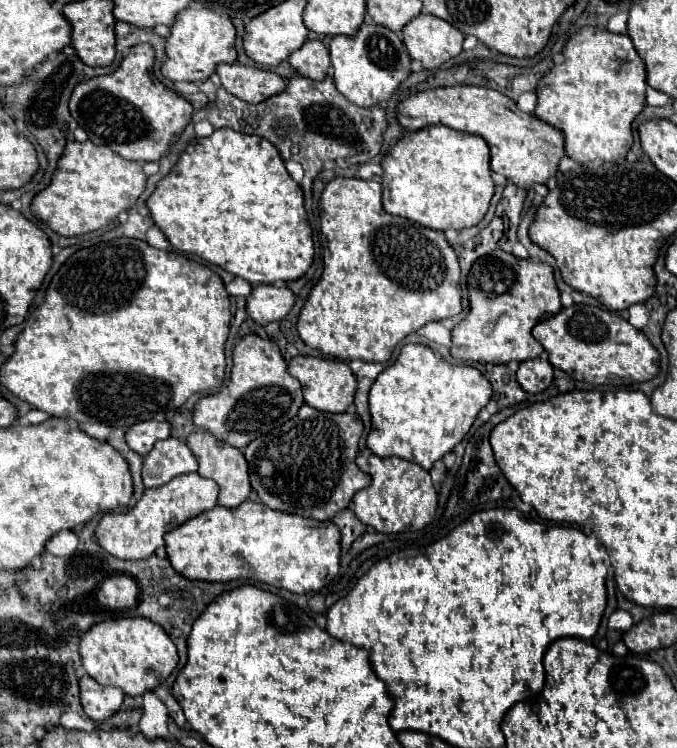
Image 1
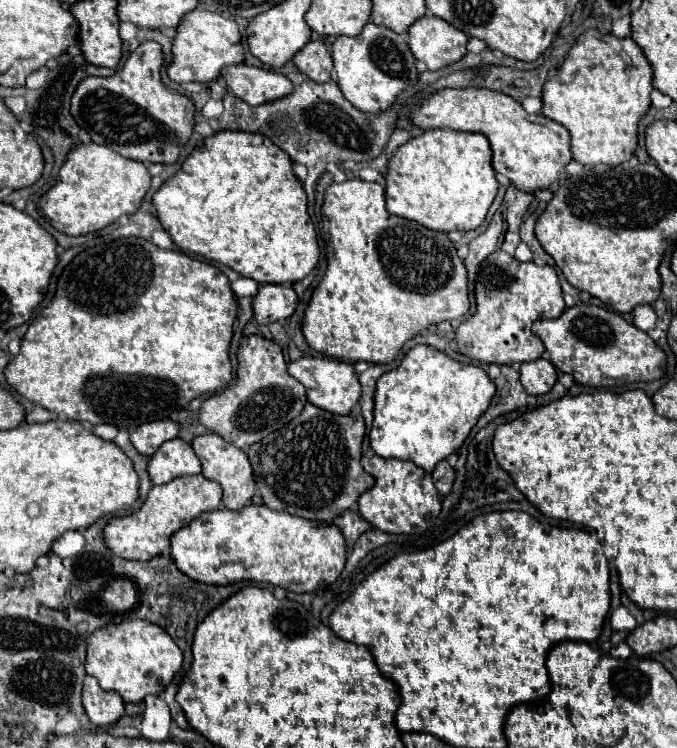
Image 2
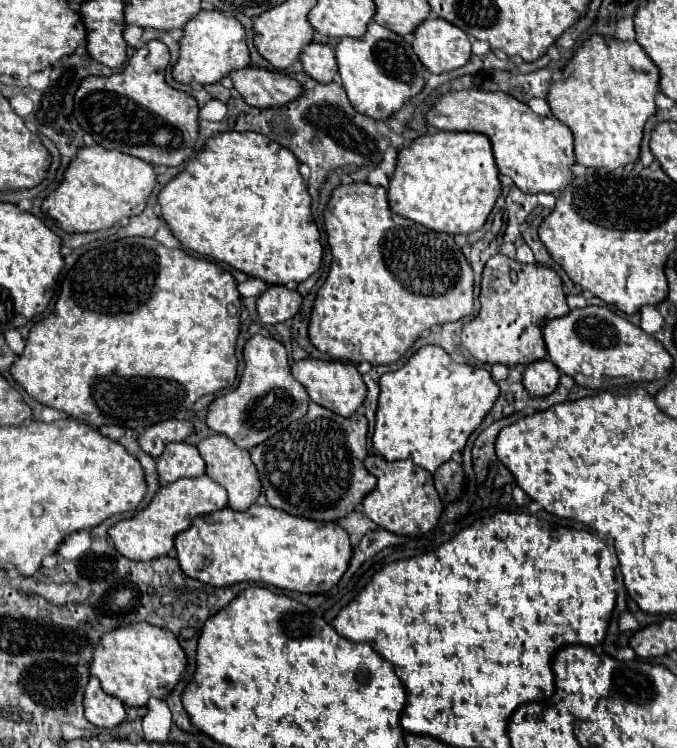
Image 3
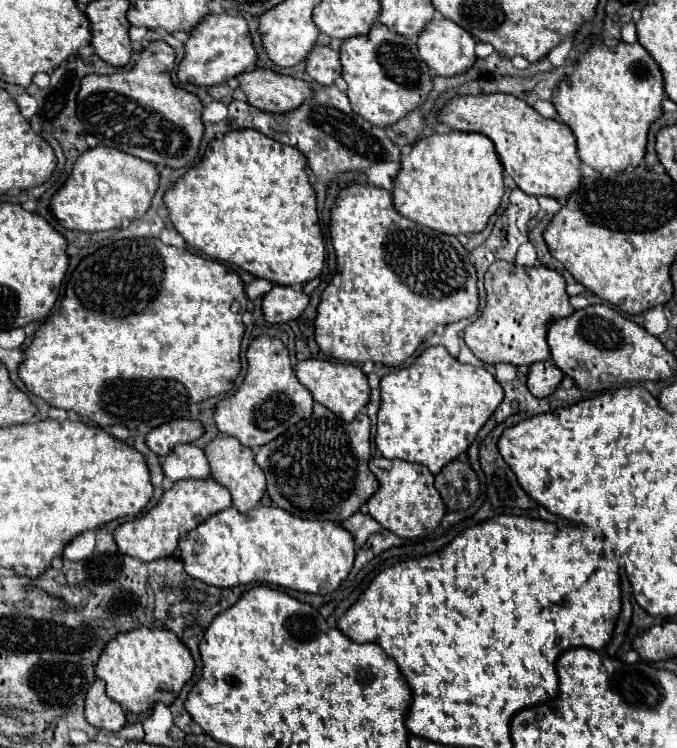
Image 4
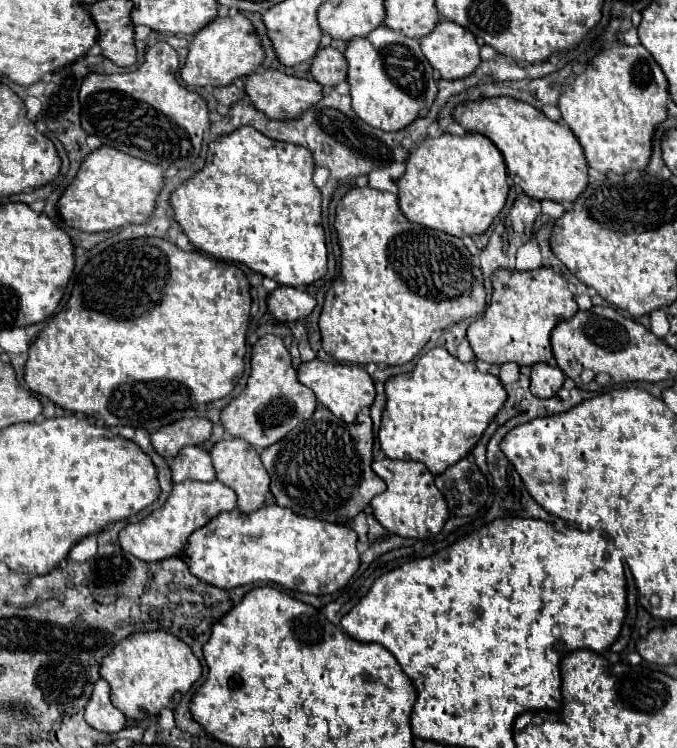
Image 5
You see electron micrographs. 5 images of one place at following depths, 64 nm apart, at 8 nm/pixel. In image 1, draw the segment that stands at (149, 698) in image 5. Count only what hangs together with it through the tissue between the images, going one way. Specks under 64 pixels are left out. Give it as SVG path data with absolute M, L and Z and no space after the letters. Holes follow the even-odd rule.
M116 618L92 626L80 642L84 670L102 686L116 686L126 696L156 690L178 666L178 650L170 636L146 618Z

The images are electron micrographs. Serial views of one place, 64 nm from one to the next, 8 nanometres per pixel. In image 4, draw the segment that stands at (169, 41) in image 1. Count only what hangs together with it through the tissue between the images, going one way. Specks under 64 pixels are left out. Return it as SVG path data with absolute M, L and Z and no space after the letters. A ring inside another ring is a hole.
M210 14L206 16L192 32L186 46L184 60L178 66L178 80L182 84L196 86L216 86L226 80L256 68L258 54L252 46L252 36L248 30L248 22L236 14Z

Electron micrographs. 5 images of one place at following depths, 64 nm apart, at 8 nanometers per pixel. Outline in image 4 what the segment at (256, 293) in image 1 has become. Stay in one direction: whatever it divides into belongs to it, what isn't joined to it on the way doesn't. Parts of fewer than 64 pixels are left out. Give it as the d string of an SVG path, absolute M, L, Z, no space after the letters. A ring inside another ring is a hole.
M274 286L262 300L264 318L272 324L284 324L296 320L306 306L310 304L310 296L292 286Z

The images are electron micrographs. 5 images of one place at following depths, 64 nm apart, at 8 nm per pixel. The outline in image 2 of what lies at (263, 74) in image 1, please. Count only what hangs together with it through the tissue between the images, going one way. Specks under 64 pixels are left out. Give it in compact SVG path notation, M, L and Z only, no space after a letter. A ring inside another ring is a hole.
M246 64L228 66L222 70L222 76L226 78L228 88L250 106L278 100L294 90L294 84L286 76Z

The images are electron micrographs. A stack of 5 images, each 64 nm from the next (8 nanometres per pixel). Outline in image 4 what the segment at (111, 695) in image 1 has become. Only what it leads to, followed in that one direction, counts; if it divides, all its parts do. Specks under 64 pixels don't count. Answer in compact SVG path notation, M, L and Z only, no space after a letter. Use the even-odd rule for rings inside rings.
M96 678L86 696L86 720L108 732L118 732L126 724L126 712L104 692L104 682Z

